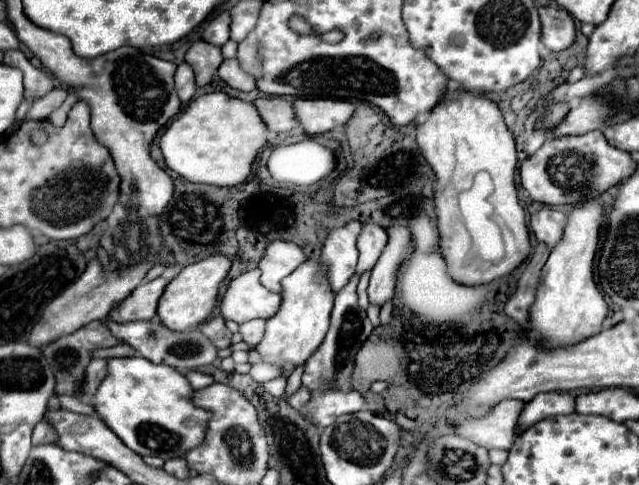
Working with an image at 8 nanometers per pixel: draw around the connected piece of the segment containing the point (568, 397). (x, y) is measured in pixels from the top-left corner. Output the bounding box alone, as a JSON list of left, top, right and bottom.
[517,393,575,431]

